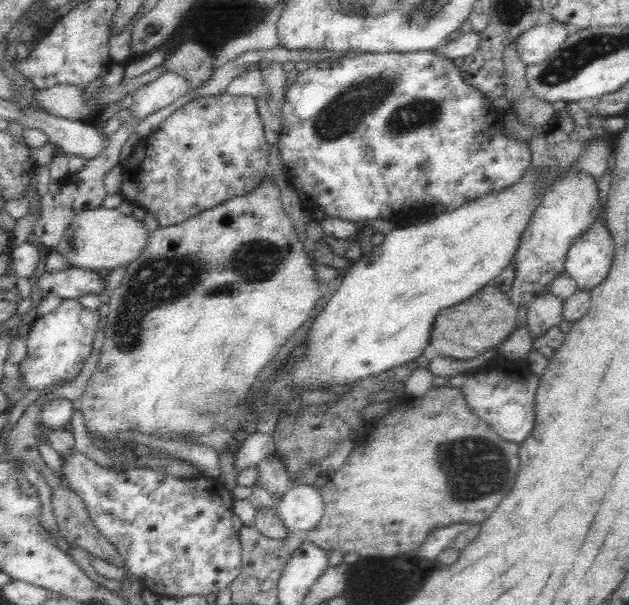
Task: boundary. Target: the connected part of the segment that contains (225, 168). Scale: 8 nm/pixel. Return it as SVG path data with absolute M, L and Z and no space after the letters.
M223 94L197 97L187 102L163 121L156 131L142 140L127 158L122 169L122 186L119 193L125 200L154 214L160 226L179 224L195 214L213 208L227 198L253 190L269 169L269 148L263 133L263 121L257 114L256 97L235 97Z

